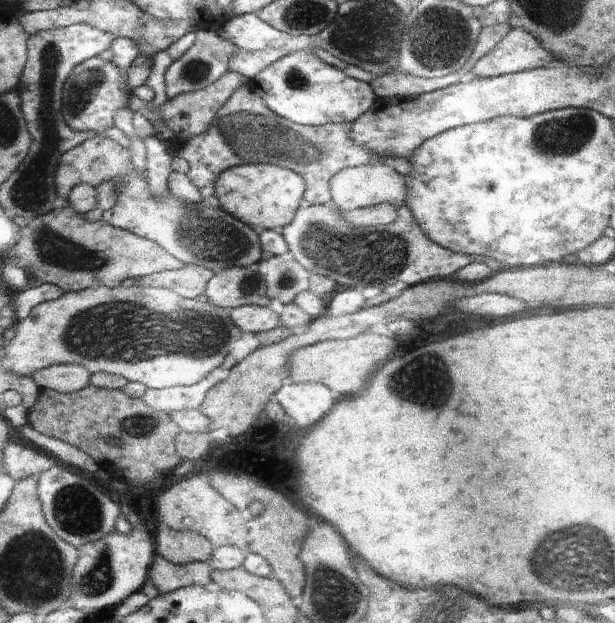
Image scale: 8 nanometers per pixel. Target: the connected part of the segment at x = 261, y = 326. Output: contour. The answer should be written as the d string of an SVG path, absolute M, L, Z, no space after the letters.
M246 306L230 311L229 318L244 333L257 334L268 331L268 329L274 329L278 325L278 317L279 315L276 315L274 311L270 311L268 307Z

